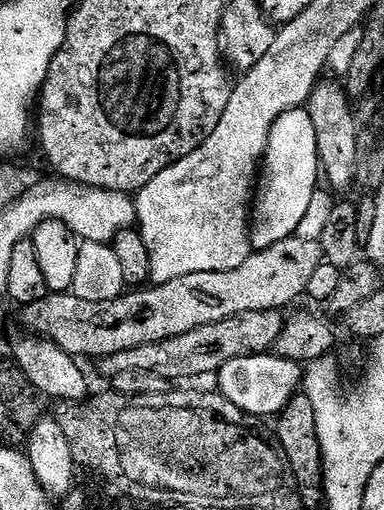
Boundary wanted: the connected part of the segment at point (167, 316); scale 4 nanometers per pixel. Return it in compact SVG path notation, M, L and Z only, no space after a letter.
M298 236L294 238L286 238L281 240L281 244L273 244L273 248L265 248L257 250L250 254L245 260L245 264L241 264L241 268L229 268L225 272L189 272L189 276L177 276L168 282L160 282L158 284L148 285L146 288L135 288L130 292L125 292L120 298L114 298L108 302L90 302L89 300L81 300L73 293L52 294L50 292L45 296L45 300L37 300L37 304L29 304L22 307L23 322L28 326L32 335L46 338L48 342L57 344L57 348L61 348L65 353L71 355L76 360L84 360L83 358L95 358L94 360L102 360L113 356L122 350L129 348L141 348L145 344L157 344L161 340L169 340L173 336L181 336L185 332L193 332L197 328L201 328L205 324L217 324L221 320L229 320L229 316L241 316L241 312L265 312L266 310L282 311L283 306L287 306L290 302L295 302L300 297L306 295L309 288L309 279L313 276L313 272L317 272L319 263L324 261L324 255L320 250L320 243L313 240L301 240Z

